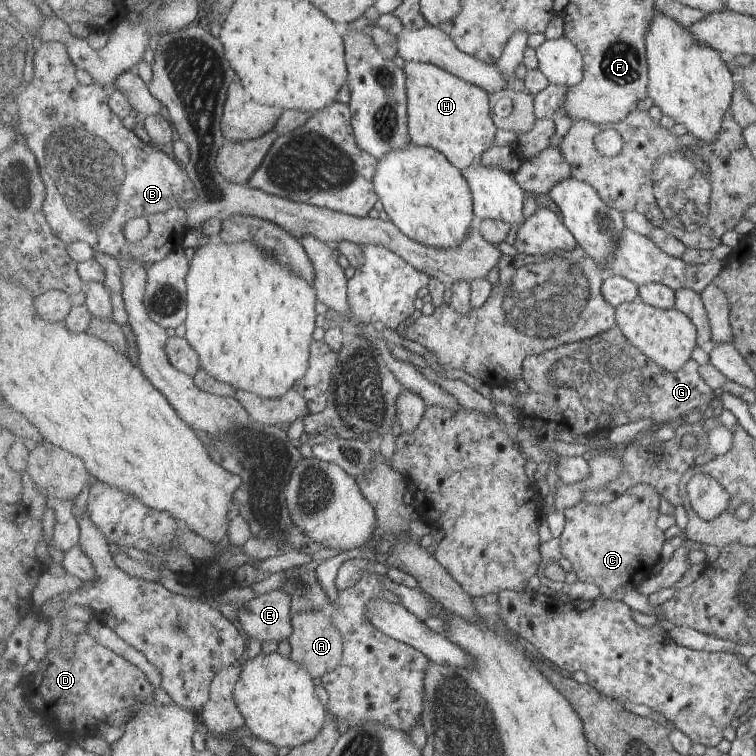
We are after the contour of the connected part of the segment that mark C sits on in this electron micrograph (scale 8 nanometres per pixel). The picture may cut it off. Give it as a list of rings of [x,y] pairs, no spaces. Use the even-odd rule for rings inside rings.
[[[639,482],[615,500],[600,503],[581,501],[565,510],[565,528],[559,539],[564,557],[570,561],[576,576],[582,581],[596,583],[601,589],[601,597],[604,598],[619,599],[640,587],[653,574],[653,564],[657,562],[655,558],[659,558],[661,546],[667,540],[658,523],[662,514],[662,499],[661,493],[653,485]],[[649,512],[655,512],[655,524],[651,524]]]

